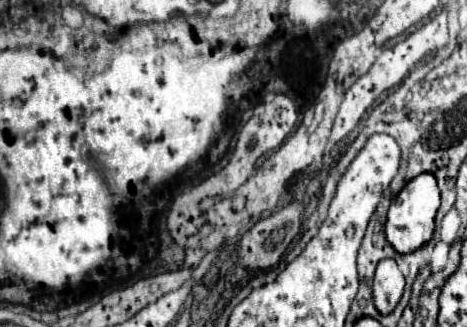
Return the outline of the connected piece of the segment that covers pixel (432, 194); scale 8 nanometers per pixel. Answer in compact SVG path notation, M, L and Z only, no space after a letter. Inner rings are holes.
M422 173L414 177L406 187L392 199L388 221L386 221L386 239L388 243L402 255L414 253L422 249L434 233L434 217L440 207L440 191L436 187L436 179L430 173Z

